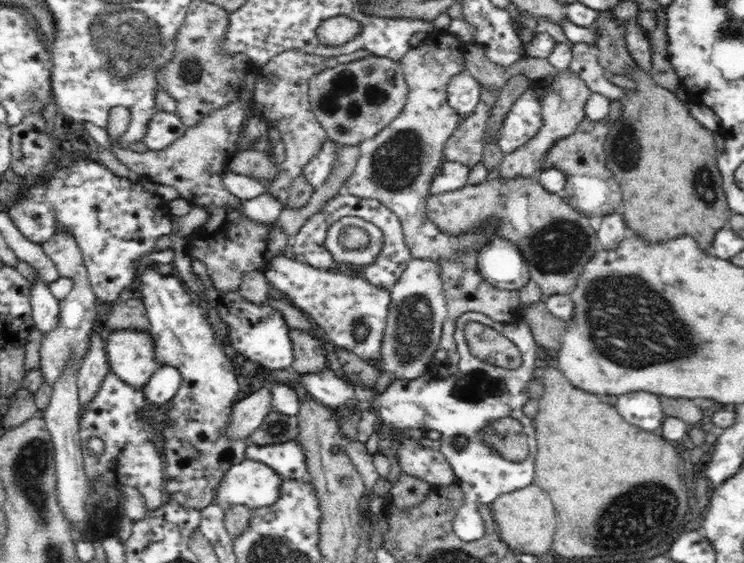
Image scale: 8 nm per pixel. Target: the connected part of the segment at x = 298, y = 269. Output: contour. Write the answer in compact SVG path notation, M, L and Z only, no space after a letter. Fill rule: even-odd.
M286 254L272 259L264 271L272 289L285 294L298 309L307 313L317 330L326 334L335 347L353 352L366 361L382 356L380 350L391 304L389 288L376 287L360 275L346 275L335 270L308 266ZM358 326L368 329L368 334L362 339L356 339Z

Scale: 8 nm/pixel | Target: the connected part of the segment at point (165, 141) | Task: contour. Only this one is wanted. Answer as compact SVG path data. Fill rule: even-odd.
M158 110L150 124L150 131L144 142L149 150L164 150L172 146L176 140L179 140L187 134L187 127L176 113Z

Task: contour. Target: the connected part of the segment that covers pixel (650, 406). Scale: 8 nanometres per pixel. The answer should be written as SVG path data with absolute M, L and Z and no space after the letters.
M636 391L618 396L617 411L630 423L644 430L658 432L666 417L662 413L661 401L656 394Z

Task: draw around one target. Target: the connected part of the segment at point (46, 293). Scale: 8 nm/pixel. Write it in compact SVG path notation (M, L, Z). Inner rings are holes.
M38 277L38 282L32 283L30 290L32 318L35 328L43 335L48 334L57 326L58 314L60 314L59 300L52 296L47 284L48 282L44 282Z

